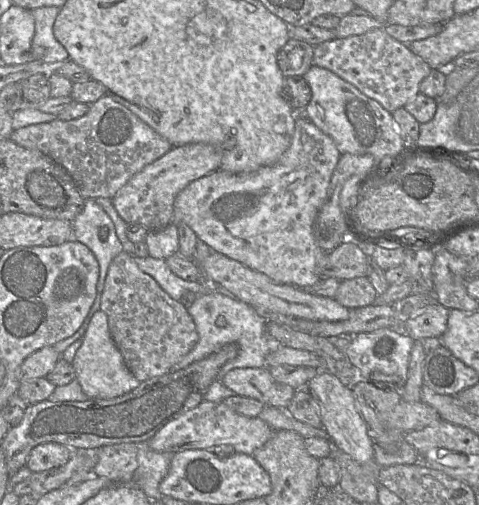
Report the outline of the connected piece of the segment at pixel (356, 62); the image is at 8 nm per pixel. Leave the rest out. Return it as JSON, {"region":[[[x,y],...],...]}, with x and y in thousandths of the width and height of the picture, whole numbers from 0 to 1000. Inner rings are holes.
{"region":[[[800,55],[754,69],[697,75],[656,91],[653,129],[685,137],[737,166],[814,224],[843,212],[877,182],[879,160],[902,139],[889,121],[858,101],[852,87],[829,81]]]}

